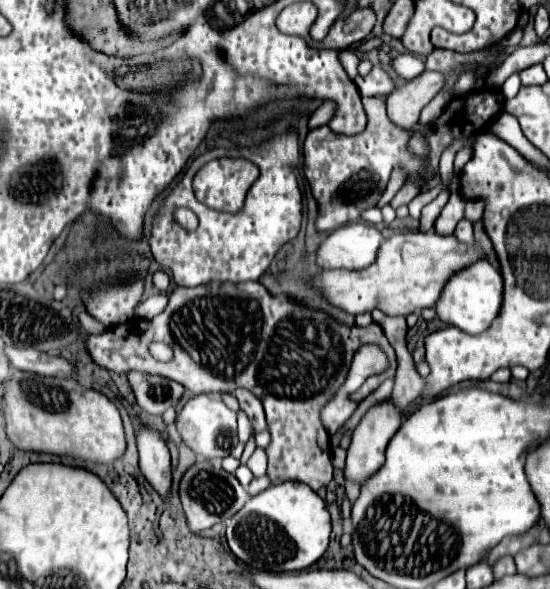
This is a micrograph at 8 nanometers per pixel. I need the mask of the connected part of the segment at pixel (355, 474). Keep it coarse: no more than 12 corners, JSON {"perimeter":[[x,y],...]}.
{"perimeter":[[367,410],[347,450],[345,478],[365,482],[385,462],[401,410]]}

